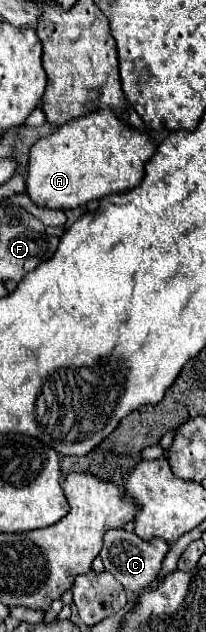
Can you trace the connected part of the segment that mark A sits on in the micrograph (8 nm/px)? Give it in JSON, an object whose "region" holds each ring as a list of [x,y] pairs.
{"region":[[[97,110],[87,114],[85,118],[71,120],[69,124],[59,126],[53,134],[37,140],[29,152],[29,166],[27,166],[27,196],[39,206],[49,210],[69,210],[79,208],[91,200],[105,198],[109,194],[123,194],[129,188],[133,190],[145,174],[145,164],[153,158],[155,144],[147,134],[139,134],[131,130],[111,112],[111,110]]]}

